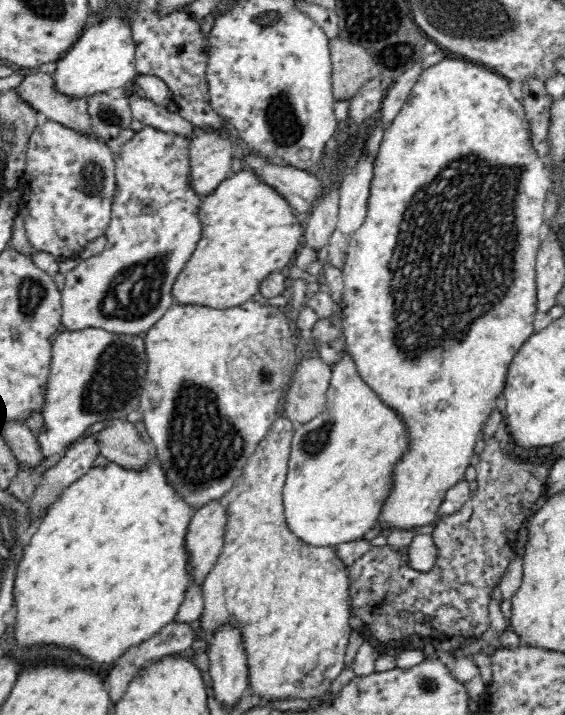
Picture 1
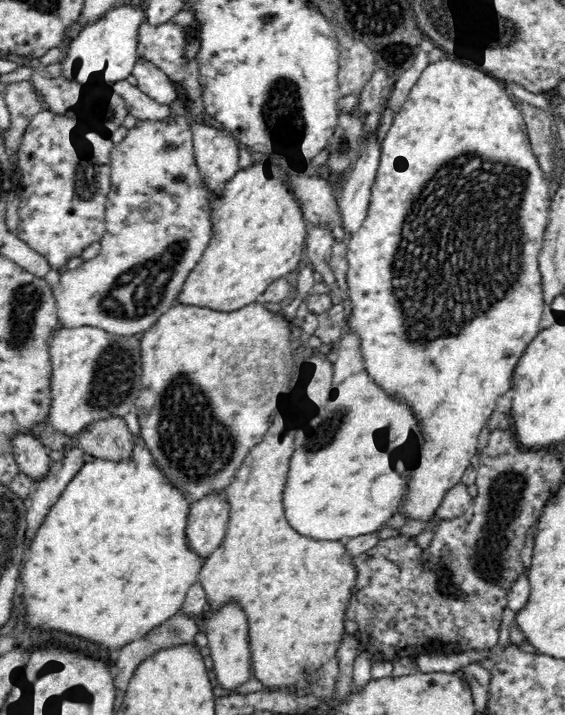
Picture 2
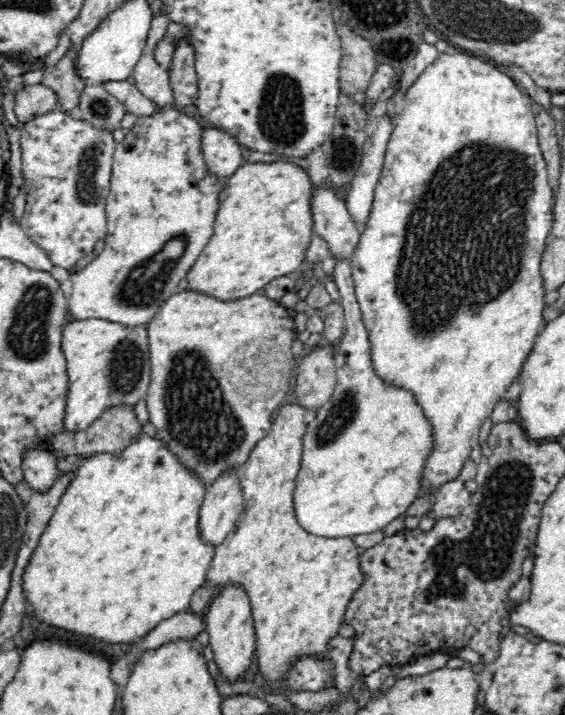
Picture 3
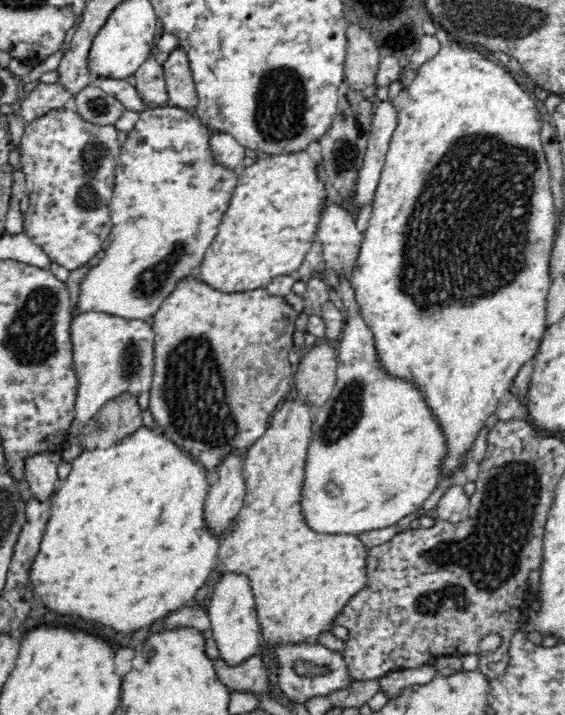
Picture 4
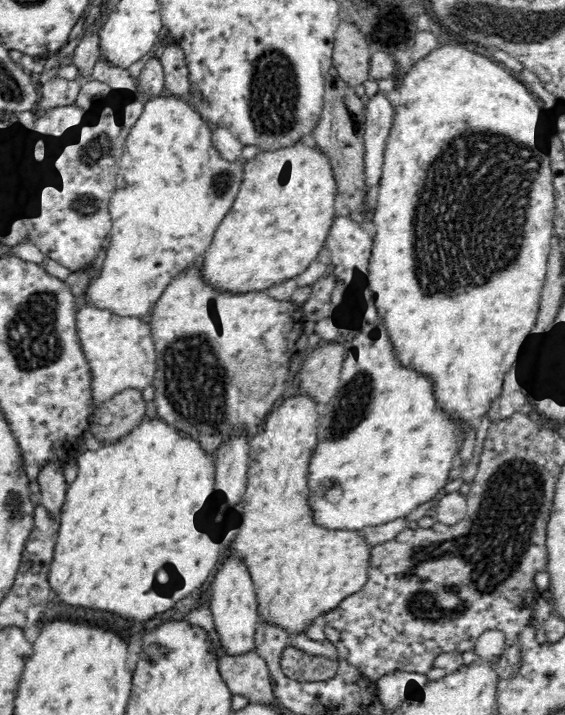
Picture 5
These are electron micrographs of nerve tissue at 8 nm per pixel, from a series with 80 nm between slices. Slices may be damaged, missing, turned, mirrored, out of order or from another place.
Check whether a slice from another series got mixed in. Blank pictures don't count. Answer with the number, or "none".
none

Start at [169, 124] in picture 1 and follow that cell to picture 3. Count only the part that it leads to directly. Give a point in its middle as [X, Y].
[131, 98]

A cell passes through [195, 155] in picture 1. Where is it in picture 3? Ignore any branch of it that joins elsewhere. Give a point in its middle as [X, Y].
[224, 156]

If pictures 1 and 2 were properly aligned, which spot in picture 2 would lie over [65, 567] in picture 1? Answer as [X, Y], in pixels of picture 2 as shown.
[66, 564]

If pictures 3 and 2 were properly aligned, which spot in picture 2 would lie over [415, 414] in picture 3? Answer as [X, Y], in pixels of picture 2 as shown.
[417, 414]

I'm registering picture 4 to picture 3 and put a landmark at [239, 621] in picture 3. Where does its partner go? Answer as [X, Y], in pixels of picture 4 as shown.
[240, 620]

